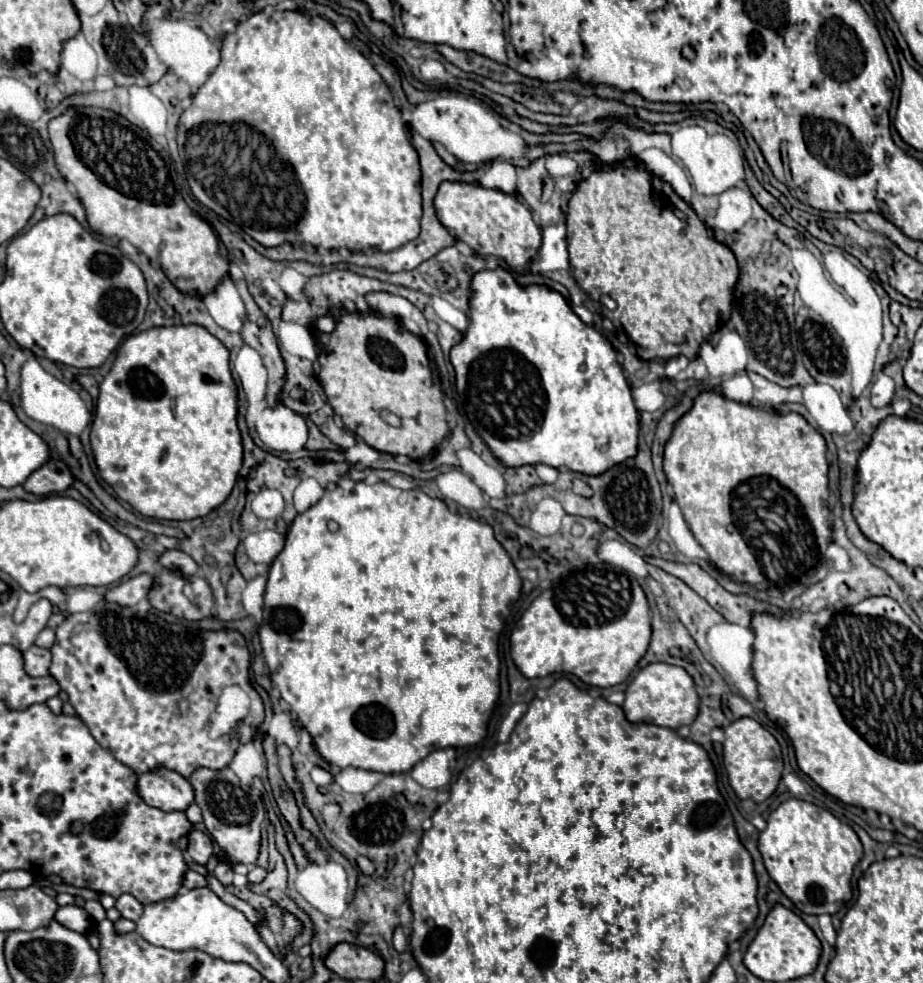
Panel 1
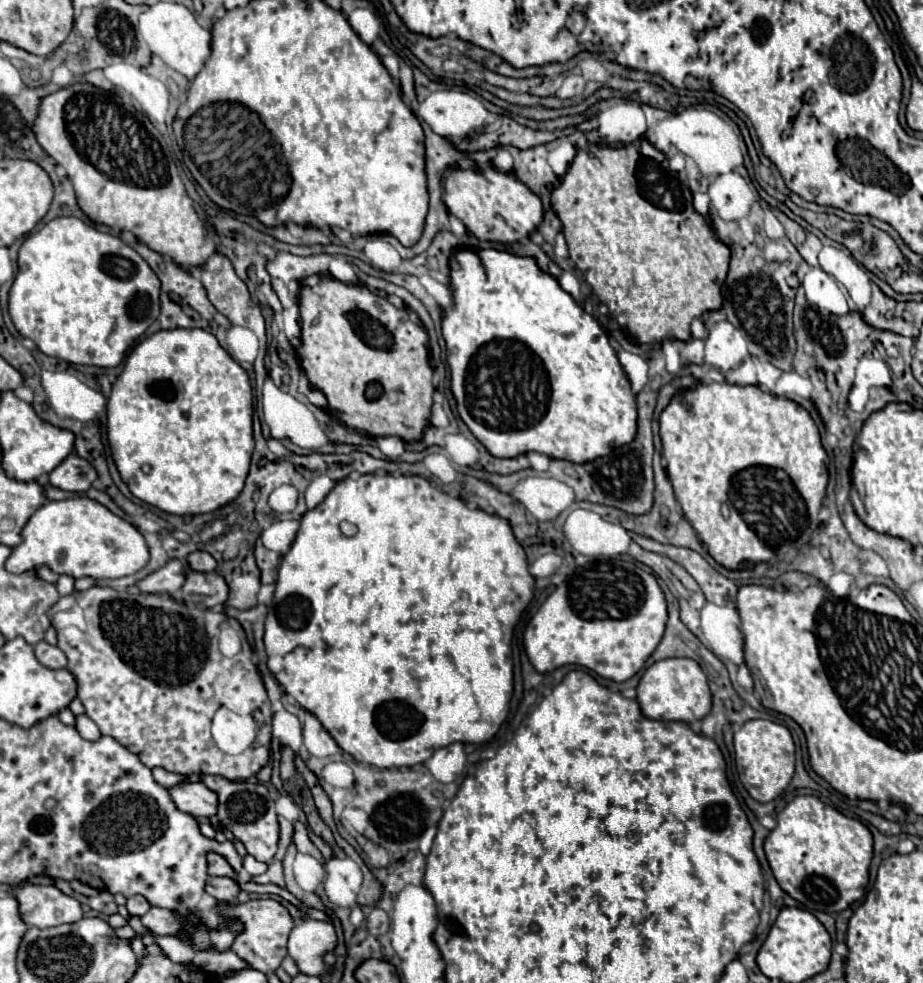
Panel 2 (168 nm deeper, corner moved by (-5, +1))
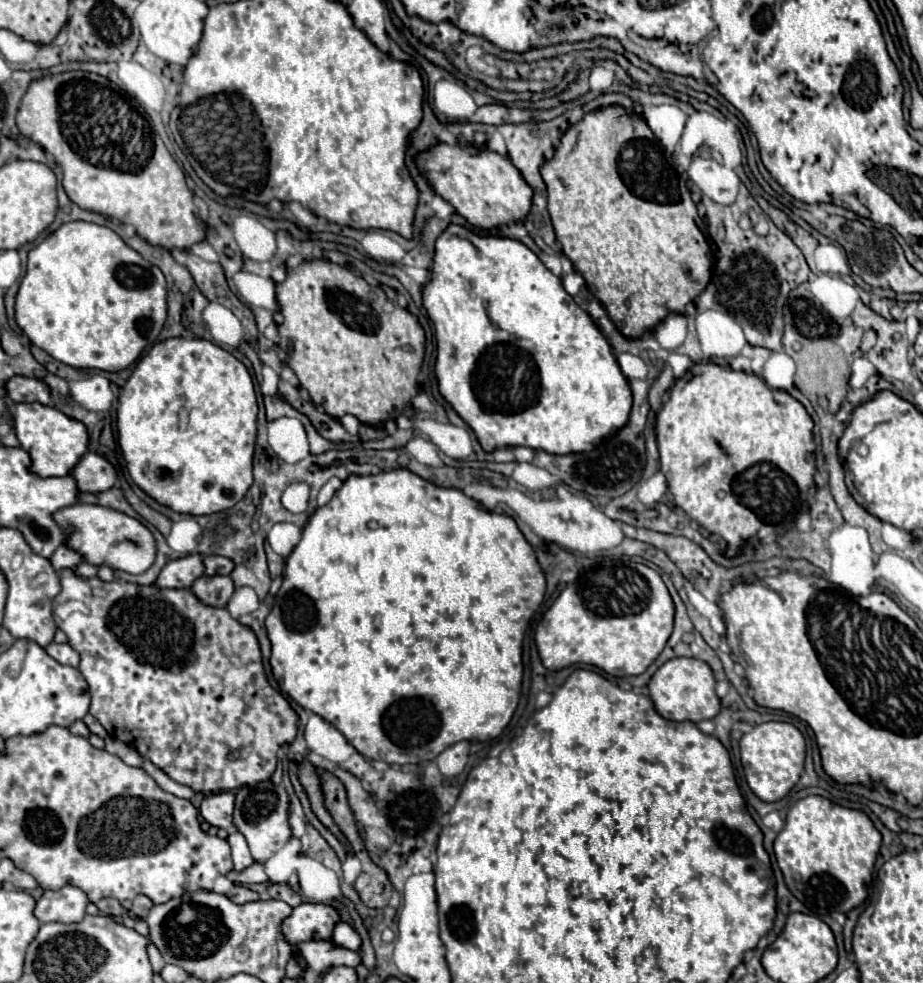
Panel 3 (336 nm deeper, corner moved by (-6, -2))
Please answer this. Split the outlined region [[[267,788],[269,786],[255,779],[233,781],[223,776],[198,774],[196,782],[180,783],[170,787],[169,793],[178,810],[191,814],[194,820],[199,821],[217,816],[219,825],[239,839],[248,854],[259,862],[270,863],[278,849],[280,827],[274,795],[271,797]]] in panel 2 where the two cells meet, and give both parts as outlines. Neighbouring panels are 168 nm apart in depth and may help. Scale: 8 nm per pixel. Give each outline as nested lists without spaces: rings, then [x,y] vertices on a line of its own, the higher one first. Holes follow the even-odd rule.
[[[198,774],[197,780],[203,782],[207,788],[214,790],[218,795],[217,818],[222,827],[225,827],[235,838],[245,846],[246,852],[259,860],[270,863],[277,852],[279,842],[279,822],[275,810],[274,795],[269,794],[269,786],[255,779],[228,780],[223,776]]]
[[[199,780],[170,787],[169,793],[178,810],[191,814],[194,820],[207,820],[210,816],[216,816],[217,814],[217,792],[207,788]]]

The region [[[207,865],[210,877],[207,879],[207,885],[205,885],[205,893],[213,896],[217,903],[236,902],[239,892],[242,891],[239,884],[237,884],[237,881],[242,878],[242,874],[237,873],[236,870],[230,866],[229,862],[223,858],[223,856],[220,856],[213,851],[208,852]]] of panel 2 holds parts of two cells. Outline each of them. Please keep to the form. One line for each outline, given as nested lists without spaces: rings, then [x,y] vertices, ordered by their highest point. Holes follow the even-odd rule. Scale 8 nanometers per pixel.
[[[209,851],[207,856],[208,873],[213,877],[228,877],[241,880],[242,874],[230,866],[229,862],[216,852]]]
[[[210,876],[205,885],[205,893],[213,896],[217,903],[234,903],[242,891],[237,881],[228,877]]]

